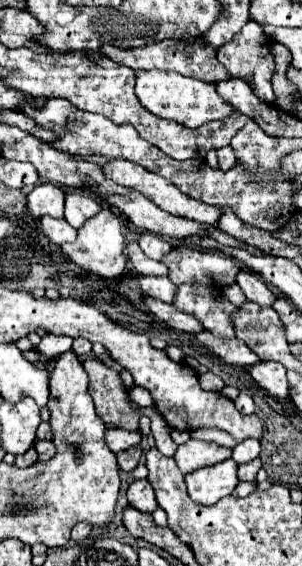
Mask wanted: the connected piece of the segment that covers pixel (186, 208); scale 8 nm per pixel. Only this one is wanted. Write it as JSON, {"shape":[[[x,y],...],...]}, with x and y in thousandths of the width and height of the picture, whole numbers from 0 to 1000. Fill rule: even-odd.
{"shape":[[[354,281],[354,288],[341,292],[341,306],[348,313],[374,316],[381,323],[407,327],[407,330],[427,330],[427,334],[447,334],[460,341],[474,341],[493,355],[507,355],[526,369],[566,376],[566,380],[593,380],[593,383],[613,383],[613,387],[639,387],[639,390],[659,390],[659,394],[699,394],[699,398],[719,398],[719,387],[732,380],[732,373],[705,362],[679,362],[666,355],[646,355],[632,348],[613,348],[560,316],[533,313],[533,309],[507,309],[493,306],[487,299],[467,299],[467,292],[440,292],[434,284],[414,284],[414,281]]]}

